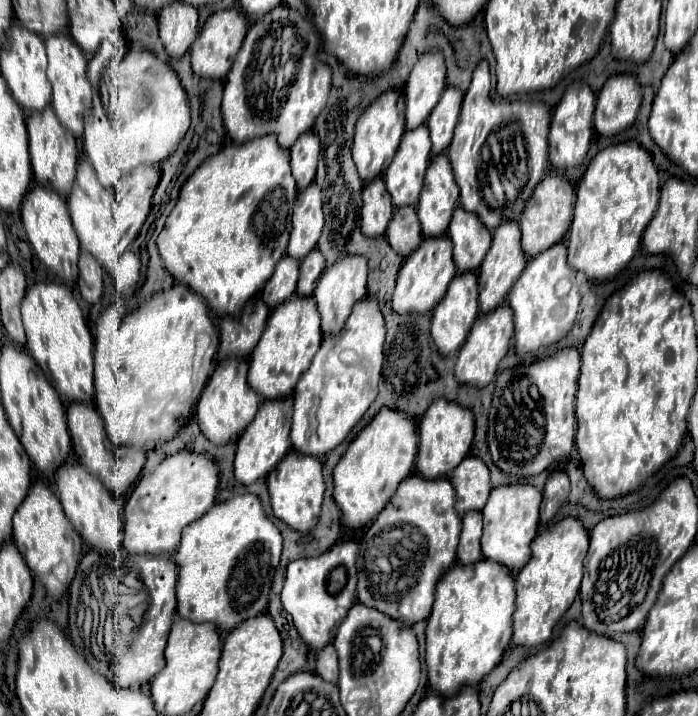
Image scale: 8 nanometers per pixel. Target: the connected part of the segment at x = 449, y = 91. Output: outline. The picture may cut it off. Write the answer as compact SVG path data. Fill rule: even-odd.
M447 86L445 94L441 94L441 102L437 102L437 110L429 116L429 132L431 132L431 142L433 142L433 156L443 152L453 138L455 124L459 120L461 112L461 102L463 102L463 92L457 86Z

